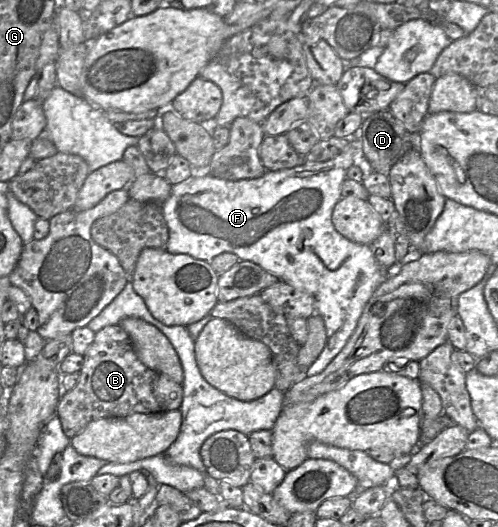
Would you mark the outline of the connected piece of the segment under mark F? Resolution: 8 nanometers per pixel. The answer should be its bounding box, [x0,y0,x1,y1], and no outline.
[162,133,390,377]

